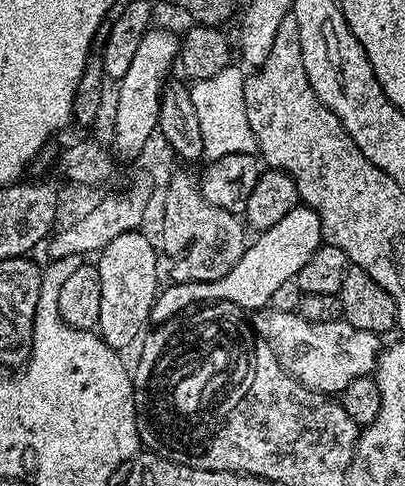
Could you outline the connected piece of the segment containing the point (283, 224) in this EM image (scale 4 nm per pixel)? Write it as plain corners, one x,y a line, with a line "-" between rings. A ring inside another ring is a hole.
297,204
292,210
282,218
278,224
270,227
266,231
261,231
257,234
256,241
249,242
249,245
245,248
244,256
239,259
230,269
230,271
224,274
221,278
214,280
213,282
182,282
182,283
170,283
167,284
167,288
164,288
157,294
156,301
151,309
151,315
149,320
153,324
160,324
168,319
175,318
180,315
184,309
188,308
194,303
202,305
210,302
224,302
231,305
238,306
243,312
251,313
263,310
269,303
267,303
278,291
286,281
291,282
297,272
300,271
303,265
309,261
313,253
323,244
323,235
321,233
321,221
320,215
311,208
304,204

